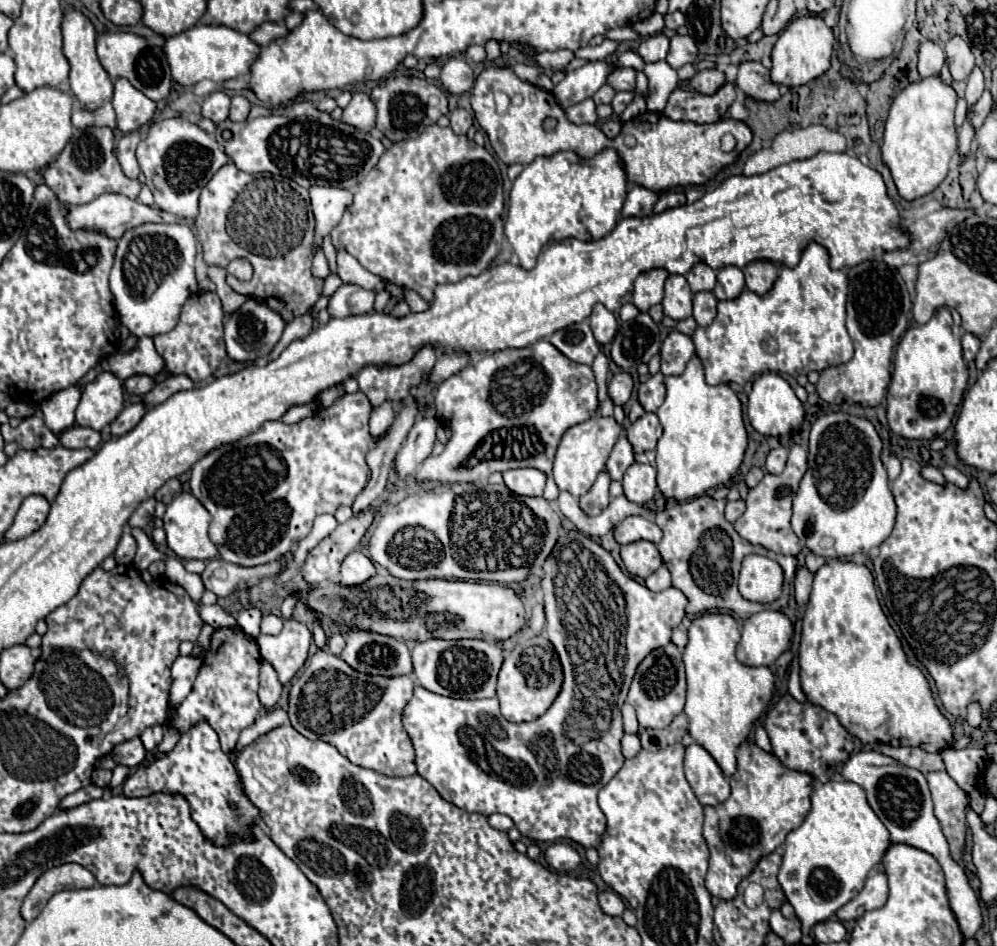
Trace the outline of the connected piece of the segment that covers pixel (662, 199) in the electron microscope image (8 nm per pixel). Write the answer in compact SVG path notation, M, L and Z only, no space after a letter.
M669 190L669 192L663 192L663 194L659 196L653 212L659 214L659 212L663 212L663 210L667 210L667 208L675 208L675 206L681 206L681 204L685 204L685 194L677 192L677 190Z

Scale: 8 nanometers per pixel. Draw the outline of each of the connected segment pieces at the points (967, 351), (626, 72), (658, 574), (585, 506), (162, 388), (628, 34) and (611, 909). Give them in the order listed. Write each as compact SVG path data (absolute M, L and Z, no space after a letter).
M963 334L963 340L961 340L961 346L963 346L963 358L967 360L967 362L971 362L973 358L975 358L975 354L977 354L977 350L979 350L979 344L981 344L981 340L977 338L977 336L973 336L973 334Z
M619 68L619 70L615 70L611 76L609 76L609 80L607 80L607 84L613 88L613 90L617 90L617 92L633 92L635 90L635 76L637 76L637 70L635 68Z
M659 566L651 576L645 578L645 584L649 590L665 590L671 586L671 576L665 566Z
M605 470L599 472L591 490L587 494L583 494L579 500L579 506L583 512L597 514L597 512L601 512L601 508L605 508L609 504L609 482L611 482L609 474Z
M177 374L177 376L169 376L161 382L155 384L155 388L151 392L147 392L145 396L145 404L147 406L157 406L161 402L165 402L169 396L173 396L175 392L181 392L181 390L191 390L195 388L195 382L185 376L185 374Z
M623 26L609 30L606 37L615 42L623 42L626 40L637 40L639 35L633 30L632 26Z
M602 891L598 895L599 906L609 916L621 916L625 910L622 898L612 891Z

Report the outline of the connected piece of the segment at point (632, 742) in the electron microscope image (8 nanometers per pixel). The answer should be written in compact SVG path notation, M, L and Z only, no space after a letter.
M625 734L621 746L623 746L623 756L625 756L625 758L635 756L635 754L641 750L641 742L639 742L637 734Z

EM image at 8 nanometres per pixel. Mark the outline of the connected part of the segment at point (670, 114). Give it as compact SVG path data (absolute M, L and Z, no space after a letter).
M725 82L713 96L677 88L671 92L663 114L671 120L685 120L685 122L689 120L705 124L719 120L733 100L735 100L735 86L731 82Z

